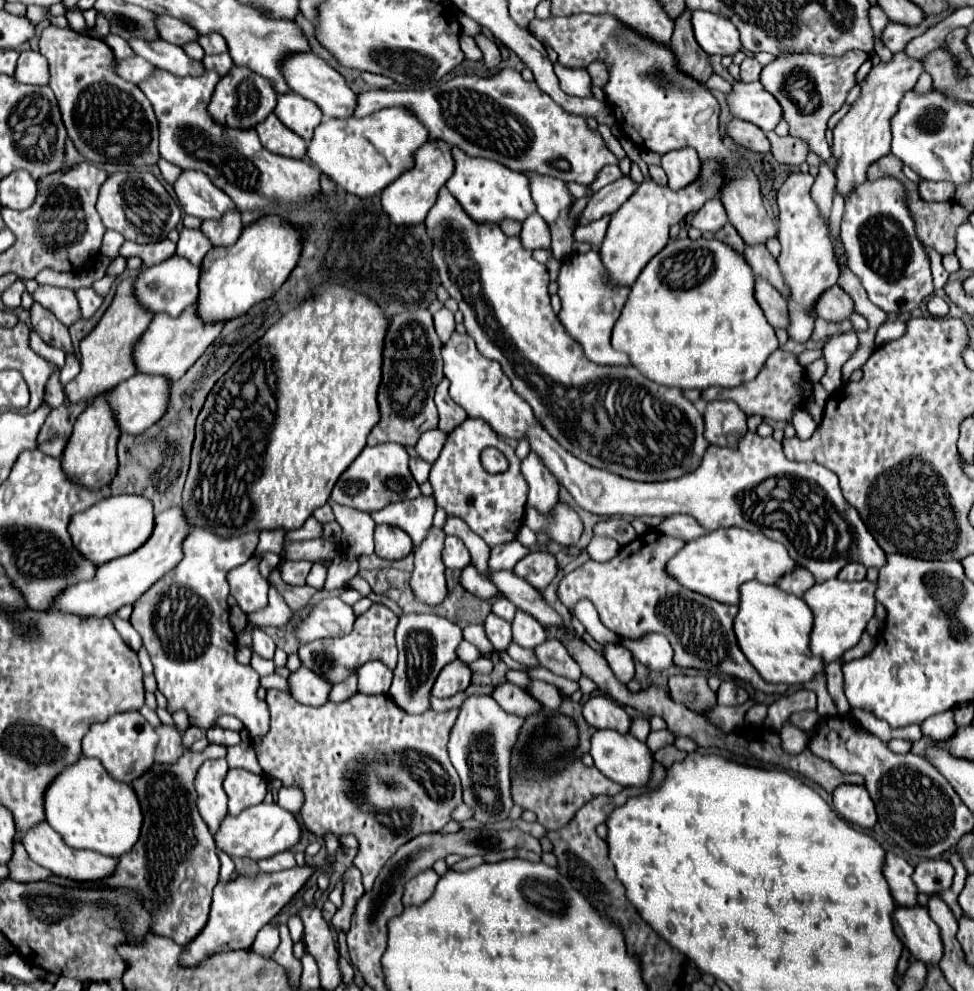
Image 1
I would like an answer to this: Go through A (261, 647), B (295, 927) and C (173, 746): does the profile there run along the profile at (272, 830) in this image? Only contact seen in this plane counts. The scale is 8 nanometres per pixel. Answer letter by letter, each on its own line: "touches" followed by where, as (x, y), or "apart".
A: apart
B: apart
C: apart

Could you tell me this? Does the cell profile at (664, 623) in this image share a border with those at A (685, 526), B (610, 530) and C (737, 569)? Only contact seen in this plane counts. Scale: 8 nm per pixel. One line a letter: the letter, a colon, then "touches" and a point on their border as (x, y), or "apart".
A: touches (671, 535)
B: touches (629, 541)
C: touches (691, 589)

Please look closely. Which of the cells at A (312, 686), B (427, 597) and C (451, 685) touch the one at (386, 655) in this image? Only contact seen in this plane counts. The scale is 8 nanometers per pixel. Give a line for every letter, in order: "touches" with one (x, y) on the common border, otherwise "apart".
A: touches (319, 674)
B: apart
C: apart

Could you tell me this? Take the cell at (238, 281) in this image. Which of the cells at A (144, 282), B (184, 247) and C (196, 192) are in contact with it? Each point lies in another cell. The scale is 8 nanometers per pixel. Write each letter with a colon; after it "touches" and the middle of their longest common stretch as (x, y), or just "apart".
A: touches (197, 284)
B: touches (205, 255)
C: apart

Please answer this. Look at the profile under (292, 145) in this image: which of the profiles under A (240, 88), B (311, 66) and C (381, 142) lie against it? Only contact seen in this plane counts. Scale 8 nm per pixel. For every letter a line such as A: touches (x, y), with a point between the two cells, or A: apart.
A: touches (264, 120)
B: apart
C: touches (306, 150)

